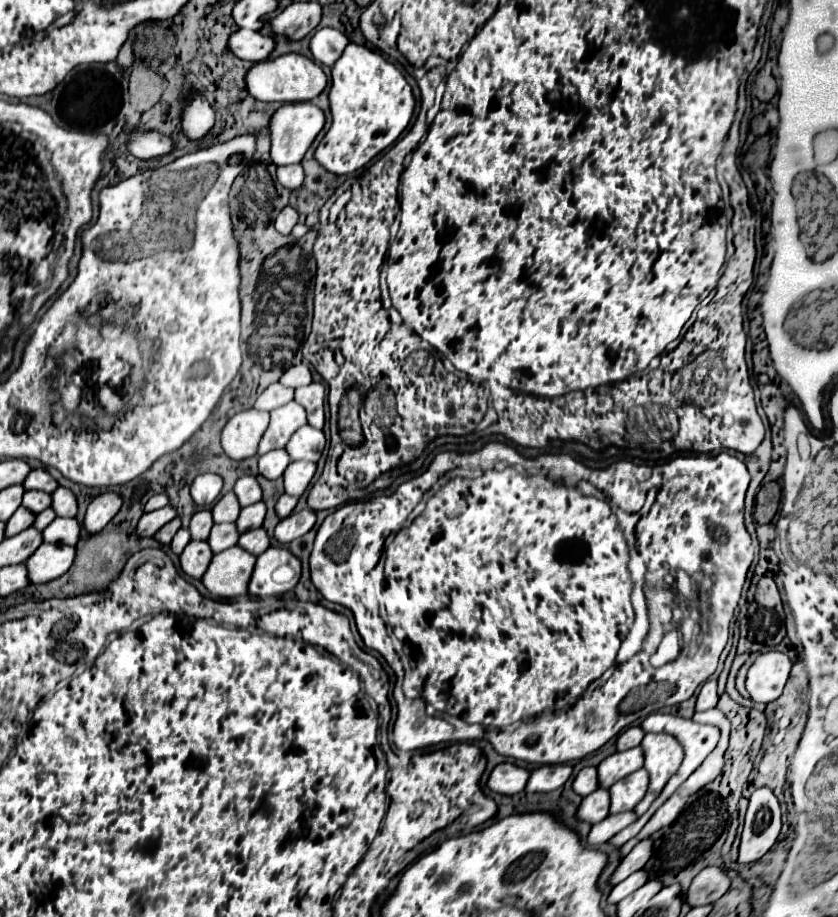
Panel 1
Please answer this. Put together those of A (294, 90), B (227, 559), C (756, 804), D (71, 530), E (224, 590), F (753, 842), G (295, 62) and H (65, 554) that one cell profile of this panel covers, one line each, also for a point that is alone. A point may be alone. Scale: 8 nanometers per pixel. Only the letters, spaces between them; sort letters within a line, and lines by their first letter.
A G
B E
C F
D
H

